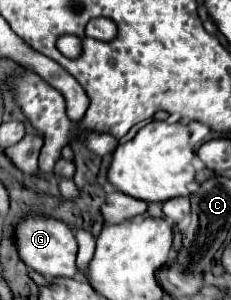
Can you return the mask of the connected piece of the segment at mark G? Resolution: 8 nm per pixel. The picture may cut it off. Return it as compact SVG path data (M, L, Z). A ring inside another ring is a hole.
M30 215L30 217L22 217L18 227L16 227L16 241L18 241L18 253L22 257L22 261L42 273L44 277L74 277L76 275L76 239L74 233L70 231L70 227L58 219L50 219L50 217L38 217L38 215Z

